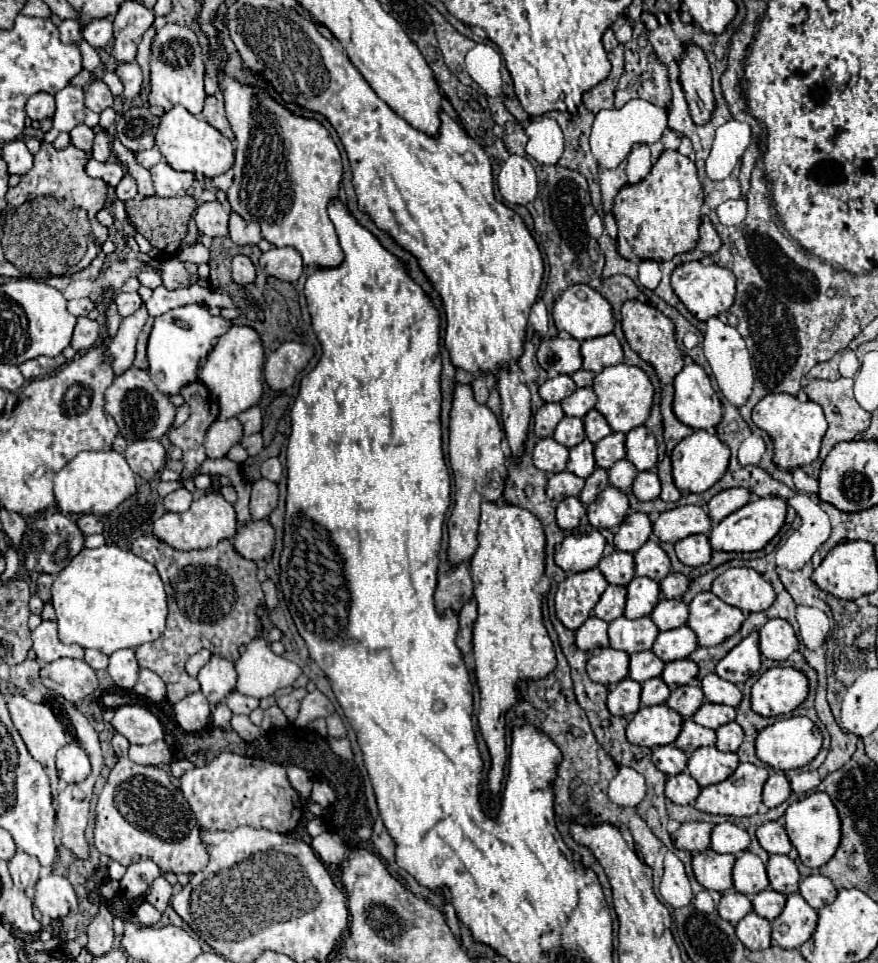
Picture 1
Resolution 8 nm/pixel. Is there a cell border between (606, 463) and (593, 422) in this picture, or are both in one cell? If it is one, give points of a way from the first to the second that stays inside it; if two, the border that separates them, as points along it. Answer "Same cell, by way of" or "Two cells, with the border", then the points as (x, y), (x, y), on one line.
Two cells, with the border (594, 444), (598, 443), (598, 441), (601, 441), (602, 439), (604, 439), (604, 437), (607, 437), (608, 435), (610, 435), (610, 433), (613, 432)

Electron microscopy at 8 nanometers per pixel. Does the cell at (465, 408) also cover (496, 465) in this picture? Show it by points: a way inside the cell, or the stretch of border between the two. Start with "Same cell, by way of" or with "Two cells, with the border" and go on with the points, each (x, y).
Same cell, by way of (471, 427), (482, 434), (495, 460)

